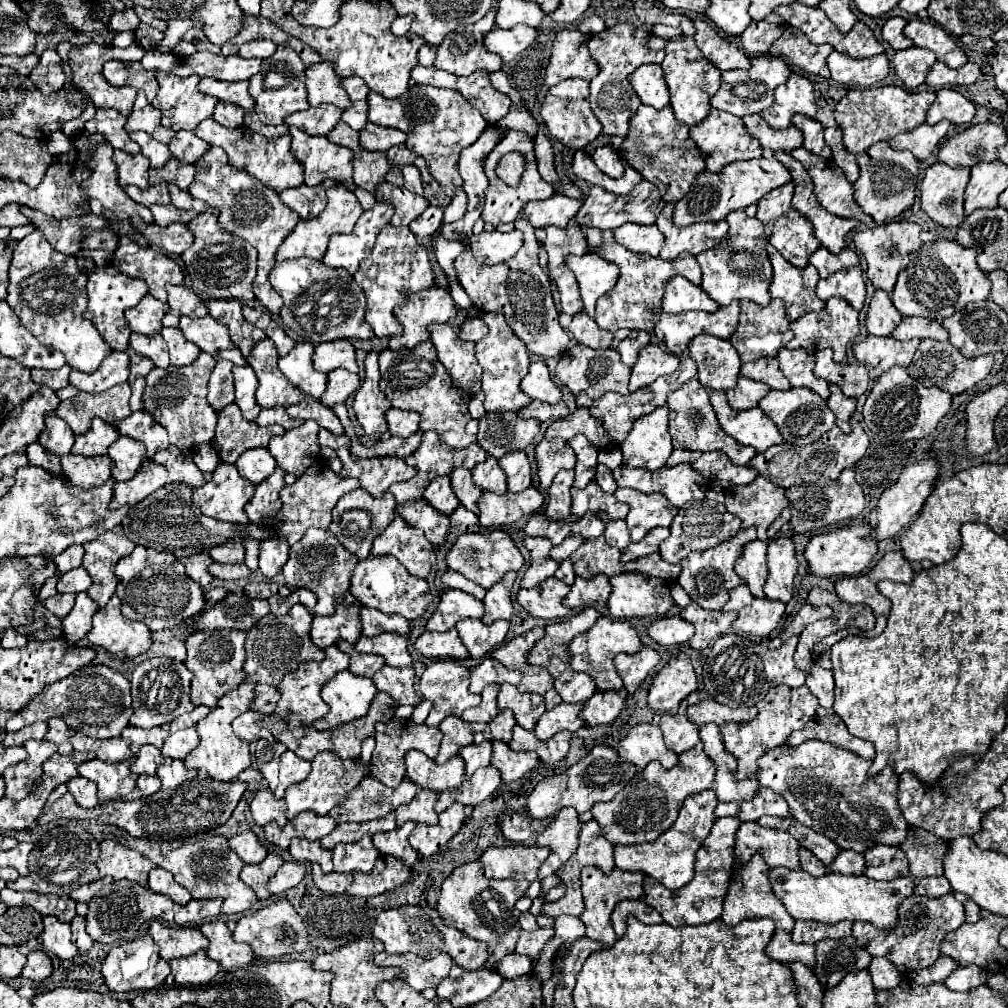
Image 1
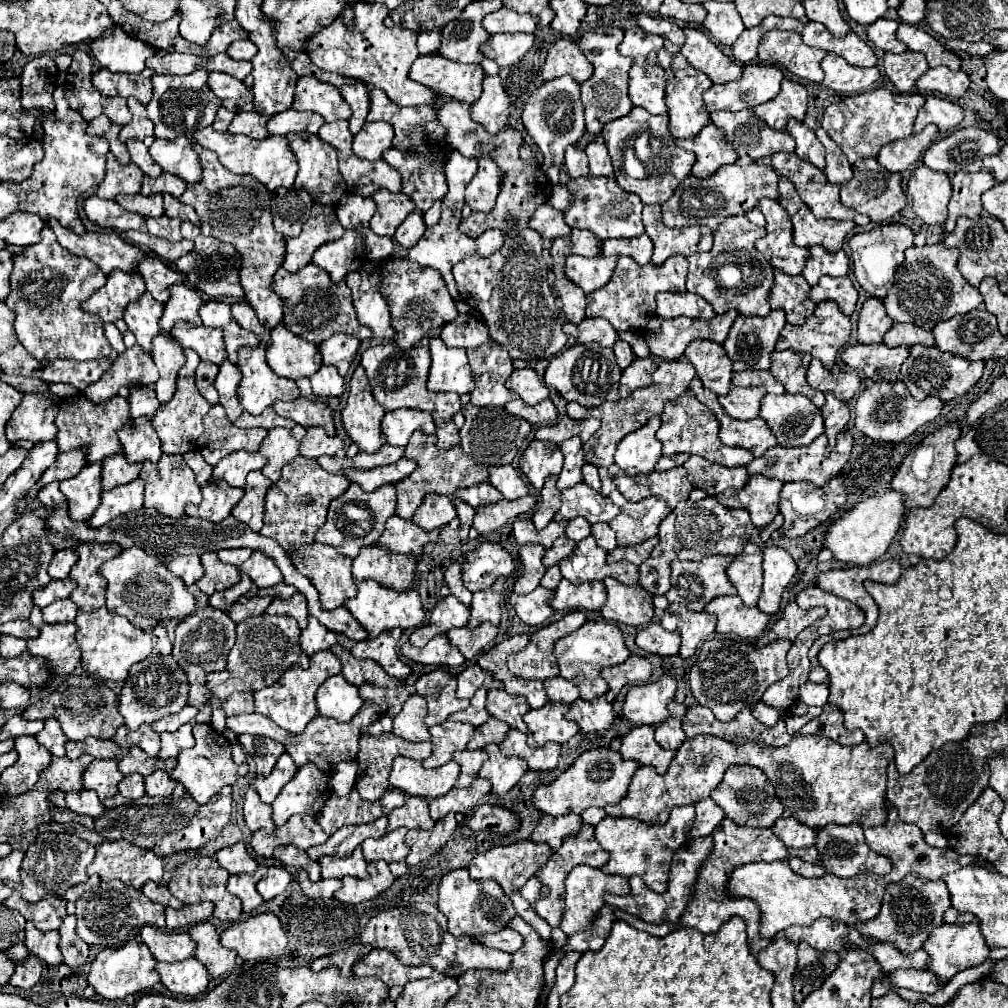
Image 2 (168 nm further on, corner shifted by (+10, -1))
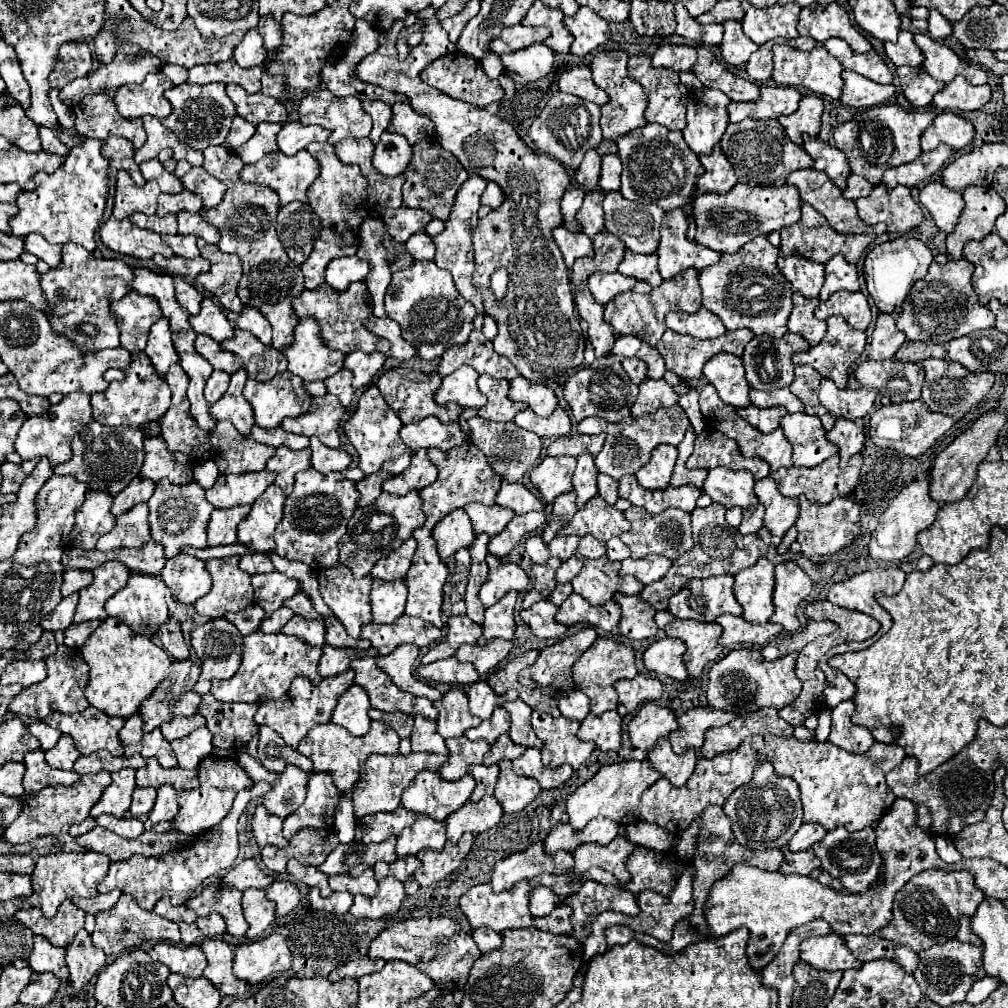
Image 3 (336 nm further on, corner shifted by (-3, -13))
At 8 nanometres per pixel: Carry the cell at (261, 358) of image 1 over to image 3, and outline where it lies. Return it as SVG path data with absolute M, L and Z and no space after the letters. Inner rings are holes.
M287 370L267 382L247 380L243 396L253 406L255 424L263 428L275 428L285 416L299 416L311 406L311 396L303 388L303 380Z

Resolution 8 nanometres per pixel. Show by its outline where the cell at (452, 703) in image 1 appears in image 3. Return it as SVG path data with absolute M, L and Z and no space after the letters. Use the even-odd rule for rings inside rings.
M449 690L435 702L435 708L439 710L439 734L443 738L455 738L463 736L463 732L471 726L477 726L481 720L469 714L467 706L467 694L463 690Z

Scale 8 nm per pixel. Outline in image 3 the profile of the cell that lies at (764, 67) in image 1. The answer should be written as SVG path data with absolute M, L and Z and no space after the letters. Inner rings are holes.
M761 86L761 96L755 102L729 102L727 112L731 122L745 118L779 118L793 114L799 108L801 92L791 86Z

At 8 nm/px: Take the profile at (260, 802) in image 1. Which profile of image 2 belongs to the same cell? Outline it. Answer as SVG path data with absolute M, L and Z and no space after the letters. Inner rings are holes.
M248 788L244 796L244 820L252 832L266 830L272 834L276 828L272 822L272 806L264 804L254 788Z

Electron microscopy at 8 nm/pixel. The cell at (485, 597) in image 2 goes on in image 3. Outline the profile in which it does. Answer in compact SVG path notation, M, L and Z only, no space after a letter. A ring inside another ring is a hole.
M507 592L497 604L485 610L485 622L483 622L483 634L477 640L479 646L485 646L491 638L505 638L513 640L515 634L515 620L513 620L513 608L515 608L517 592Z

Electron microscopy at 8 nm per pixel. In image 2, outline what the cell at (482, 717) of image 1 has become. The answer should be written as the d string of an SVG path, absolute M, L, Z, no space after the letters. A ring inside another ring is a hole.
M480 688L474 694L474 700L470 700L470 706L462 712L456 712L450 716L450 720L460 720L460 722L470 722L474 726L482 726L488 720L488 710L486 710L486 688Z

